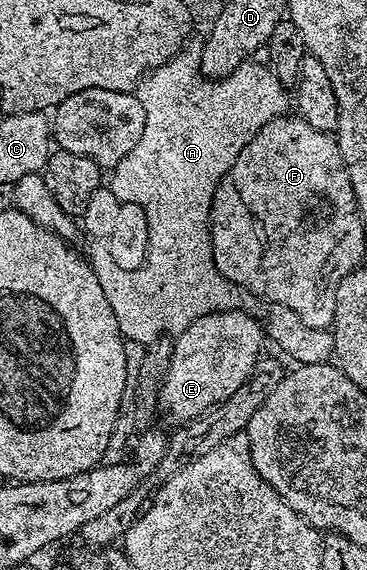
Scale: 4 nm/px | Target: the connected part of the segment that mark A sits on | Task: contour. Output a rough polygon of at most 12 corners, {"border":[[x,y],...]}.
{"border":[[189,51],[138,82],[112,169],[150,252],[100,287],[126,357],[253,310],[214,263],[214,196],[287,112],[273,68],[205,79]]}

